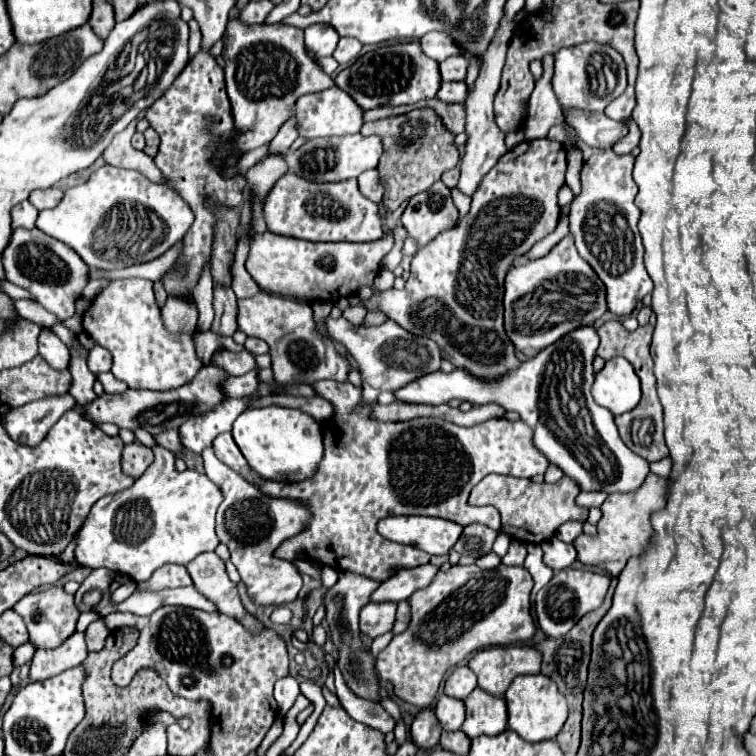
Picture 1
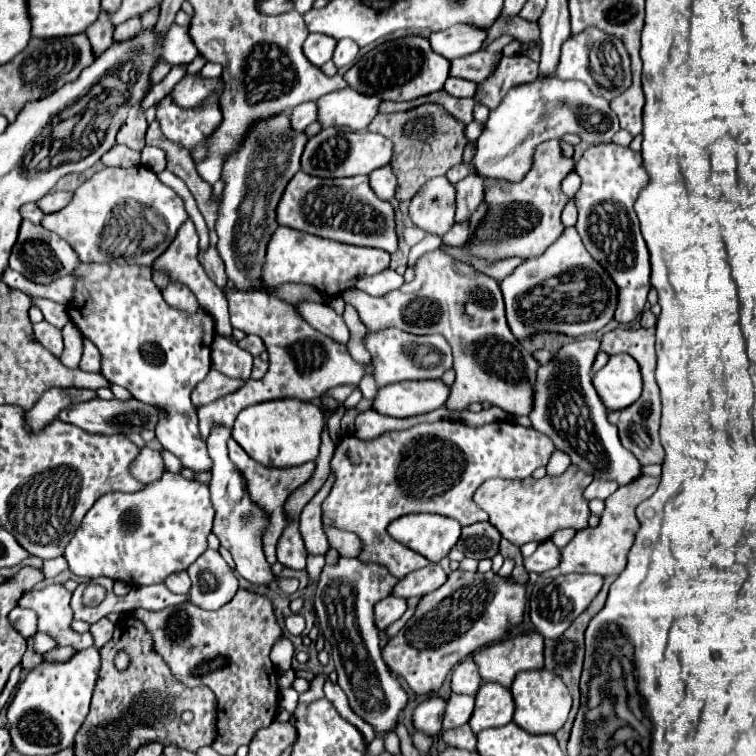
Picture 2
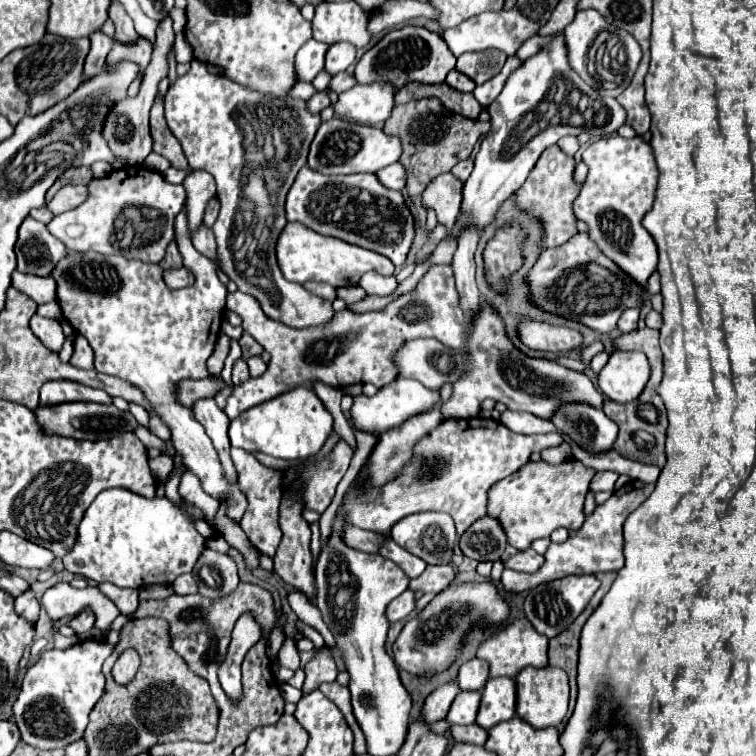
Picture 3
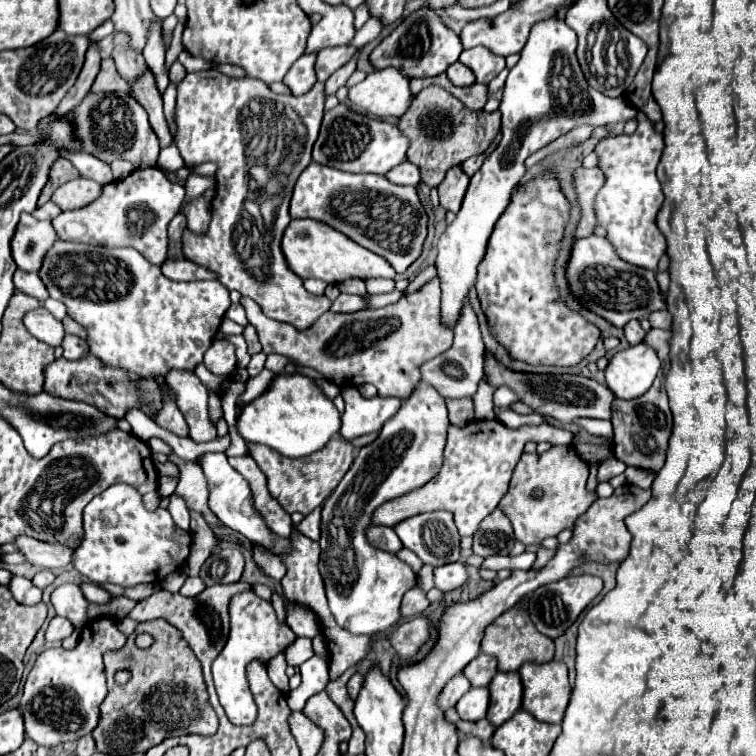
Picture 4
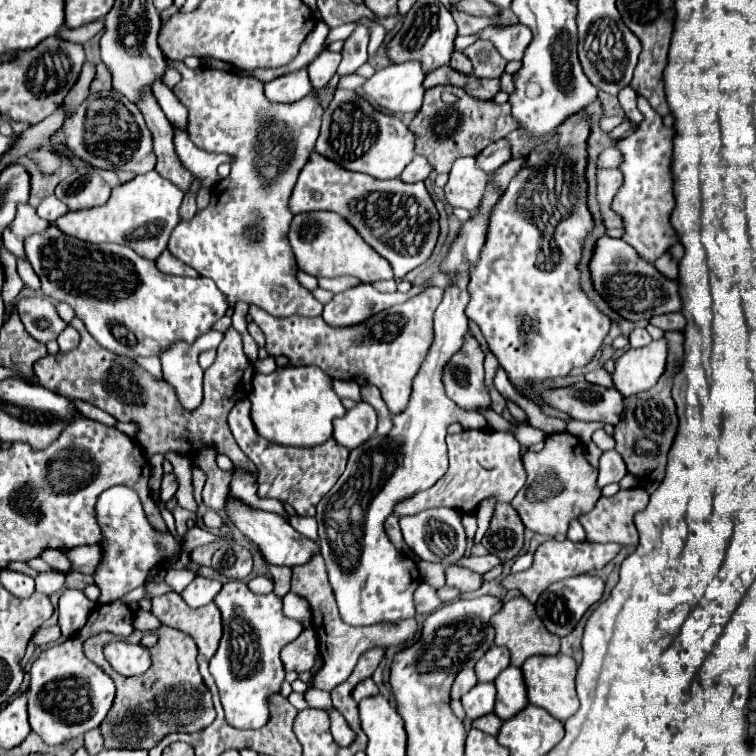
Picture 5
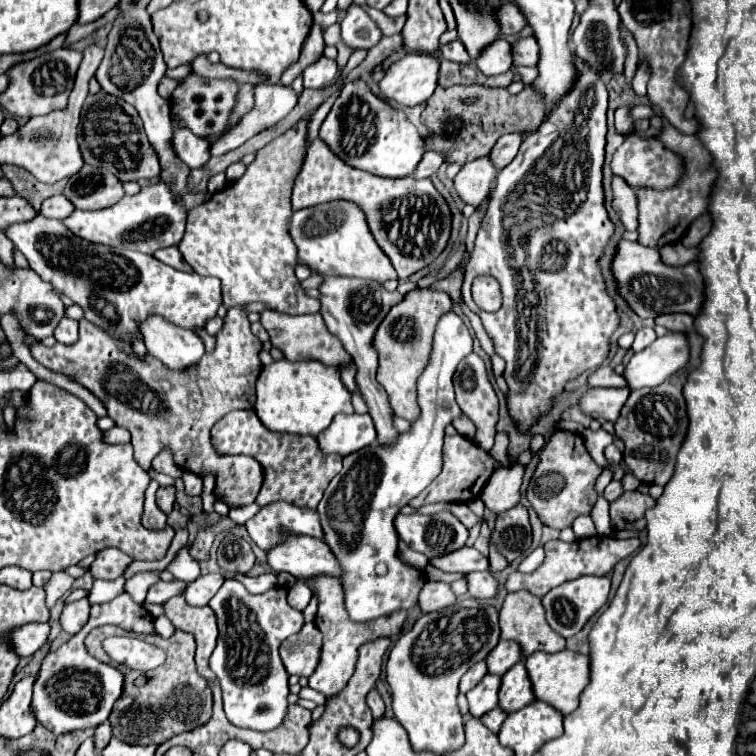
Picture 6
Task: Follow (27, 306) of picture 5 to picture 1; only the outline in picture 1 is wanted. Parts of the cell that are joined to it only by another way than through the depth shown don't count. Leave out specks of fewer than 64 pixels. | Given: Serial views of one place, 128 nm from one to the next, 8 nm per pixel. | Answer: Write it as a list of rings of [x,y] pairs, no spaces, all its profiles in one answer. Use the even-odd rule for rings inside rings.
[[[44,328],[44,332],[40,334],[38,348],[40,348],[40,356],[52,368],[56,368],[56,370],[66,370],[68,368],[70,352],[68,352],[68,348],[60,342],[60,338],[50,328]]]

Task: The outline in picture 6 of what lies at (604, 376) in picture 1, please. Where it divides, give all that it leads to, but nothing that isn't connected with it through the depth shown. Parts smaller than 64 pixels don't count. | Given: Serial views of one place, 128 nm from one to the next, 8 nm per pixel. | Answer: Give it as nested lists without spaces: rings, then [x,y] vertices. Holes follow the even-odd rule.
[[[668,332],[662,338],[656,338],[642,352],[632,354],[630,362],[624,368],[624,378],[630,390],[654,388],[662,384],[676,370],[684,368],[688,362],[686,336],[678,332]]]

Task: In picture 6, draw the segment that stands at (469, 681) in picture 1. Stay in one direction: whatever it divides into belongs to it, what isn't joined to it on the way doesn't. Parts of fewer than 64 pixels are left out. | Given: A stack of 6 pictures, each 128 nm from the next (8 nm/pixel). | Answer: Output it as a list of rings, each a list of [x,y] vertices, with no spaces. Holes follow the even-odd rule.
[[[500,640],[498,646],[486,656],[486,666],[488,666],[488,674],[496,674],[502,676],[506,674],[518,660],[520,660],[520,646],[516,642],[504,642]]]

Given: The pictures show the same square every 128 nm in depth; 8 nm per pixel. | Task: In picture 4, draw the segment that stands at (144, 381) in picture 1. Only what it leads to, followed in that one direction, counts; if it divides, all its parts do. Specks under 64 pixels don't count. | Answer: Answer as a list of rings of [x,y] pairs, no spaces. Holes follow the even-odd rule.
[[[192,174],[188,180],[186,180],[186,195],[184,200],[191,200],[200,196],[202,192],[205,192],[216,183],[215,176],[198,176],[198,174]],[[56,240],[42,264],[40,278],[44,280],[50,298],[64,302],[68,316],[88,332],[90,354],[94,354],[104,366],[122,368],[144,378],[164,378],[168,370],[174,368],[194,372],[202,362],[204,352],[210,348],[222,316],[230,308],[228,288],[218,280],[172,282],[160,272],[160,268],[156,268],[156,264],[150,264],[134,248],[104,248]],[[202,454],[200,458],[200,466],[204,470],[204,476],[206,476],[206,482],[208,482],[208,490],[210,490],[210,510],[228,526],[232,528],[234,532],[240,532],[242,536],[246,536],[248,540],[252,542],[260,542],[264,546],[268,546],[274,554],[280,554],[280,552],[286,552],[290,542],[288,538],[280,540],[276,536],[272,536],[266,528],[266,524],[262,522],[260,514],[256,512],[254,504],[252,504],[252,496],[250,496],[250,488],[248,488],[248,482],[228,464],[228,458],[224,454]]]

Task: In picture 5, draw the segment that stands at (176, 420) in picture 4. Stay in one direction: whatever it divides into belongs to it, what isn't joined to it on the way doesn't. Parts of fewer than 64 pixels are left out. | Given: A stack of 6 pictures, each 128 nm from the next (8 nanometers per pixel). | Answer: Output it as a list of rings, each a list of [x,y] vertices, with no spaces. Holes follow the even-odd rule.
[[[152,356],[152,358],[136,358],[136,362],[146,368],[146,372],[150,372],[156,380],[162,380],[162,370],[160,370],[160,358]]]

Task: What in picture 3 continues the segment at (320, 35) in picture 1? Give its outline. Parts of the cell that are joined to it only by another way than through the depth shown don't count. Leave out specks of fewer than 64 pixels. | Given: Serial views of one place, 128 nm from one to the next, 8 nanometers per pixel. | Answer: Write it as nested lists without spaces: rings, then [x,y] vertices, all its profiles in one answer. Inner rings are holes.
[[[308,40],[296,54],[296,78],[298,82],[312,82],[314,76],[324,68],[328,44]]]

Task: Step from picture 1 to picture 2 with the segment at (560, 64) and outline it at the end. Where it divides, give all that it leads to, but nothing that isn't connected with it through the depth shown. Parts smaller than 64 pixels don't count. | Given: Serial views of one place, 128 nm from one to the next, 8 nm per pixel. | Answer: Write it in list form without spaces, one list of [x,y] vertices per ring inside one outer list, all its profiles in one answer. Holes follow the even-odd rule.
[[[588,28],[588,30],[584,30],[584,34],[572,36],[562,44],[562,58],[560,58],[560,64],[556,68],[556,78],[580,80],[596,96],[616,98],[632,82],[630,58],[628,58],[628,54],[626,54],[626,50],[618,38],[608,36],[608,34],[600,32],[598,28]]]

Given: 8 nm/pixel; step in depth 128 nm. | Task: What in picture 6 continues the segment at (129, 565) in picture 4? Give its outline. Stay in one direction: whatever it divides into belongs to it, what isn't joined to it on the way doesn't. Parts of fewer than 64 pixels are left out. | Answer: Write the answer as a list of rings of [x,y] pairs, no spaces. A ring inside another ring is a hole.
[[[124,574],[116,580],[94,580],[94,586],[88,596],[90,604],[104,604],[108,600],[114,600],[124,592],[124,584],[126,584]]]

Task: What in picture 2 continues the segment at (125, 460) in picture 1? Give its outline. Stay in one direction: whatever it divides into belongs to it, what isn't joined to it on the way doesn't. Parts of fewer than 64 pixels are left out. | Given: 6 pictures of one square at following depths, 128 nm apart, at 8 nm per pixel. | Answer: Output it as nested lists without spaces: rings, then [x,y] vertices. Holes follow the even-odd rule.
[[[140,448],[140,454],[130,464],[132,476],[144,484],[156,480],[156,476],[160,476],[162,470],[164,470],[164,462],[162,462],[160,452],[150,450],[150,448]]]

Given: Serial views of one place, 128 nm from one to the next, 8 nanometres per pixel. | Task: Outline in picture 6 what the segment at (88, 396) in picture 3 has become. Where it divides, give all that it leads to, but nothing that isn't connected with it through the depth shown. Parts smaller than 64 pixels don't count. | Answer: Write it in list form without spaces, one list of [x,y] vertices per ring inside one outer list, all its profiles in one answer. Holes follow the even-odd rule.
[[[242,306],[228,310],[224,318],[224,326],[216,334],[216,350],[212,354],[206,354],[200,360],[200,368],[192,368],[192,372],[168,372],[160,362],[152,360],[152,356],[148,356],[146,360],[140,360],[134,356],[130,344],[124,344],[122,340],[112,340],[112,336],[108,336],[106,332],[100,332],[100,328],[96,328],[94,324],[88,324],[88,320],[84,318],[78,322],[80,322],[80,340],[76,344],[72,346],[56,344],[52,348],[46,348],[38,342],[32,348],[32,356],[48,370],[66,374],[68,378],[80,382],[98,400],[102,400],[102,404],[108,410],[108,416],[116,422],[116,426],[122,426],[132,434],[134,458],[142,468],[150,470],[154,456],[160,454],[162,450],[170,450],[174,454],[174,462],[182,470],[198,474],[198,476],[206,476],[214,472],[216,474],[214,492],[220,494],[226,504],[230,506],[252,504],[262,486],[260,464],[256,464],[256,460],[248,456],[220,456],[216,448],[212,446],[212,436],[210,436],[212,426],[222,416],[226,416],[232,410],[252,410],[256,402],[254,384],[262,370],[262,364],[258,358],[262,344],[250,332],[250,322],[248,322],[248,316],[242,312]]]

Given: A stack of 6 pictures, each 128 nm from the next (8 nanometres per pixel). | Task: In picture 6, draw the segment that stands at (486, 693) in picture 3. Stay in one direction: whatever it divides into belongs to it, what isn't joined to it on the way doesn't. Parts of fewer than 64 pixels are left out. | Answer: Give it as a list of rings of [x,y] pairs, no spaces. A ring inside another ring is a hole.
[[[522,660],[518,664],[514,664],[502,676],[498,698],[500,698],[500,708],[506,714],[516,712],[516,710],[520,710],[520,708],[524,708],[524,706],[534,702],[532,684],[530,684],[530,678],[526,676],[526,668],[524,668]]]

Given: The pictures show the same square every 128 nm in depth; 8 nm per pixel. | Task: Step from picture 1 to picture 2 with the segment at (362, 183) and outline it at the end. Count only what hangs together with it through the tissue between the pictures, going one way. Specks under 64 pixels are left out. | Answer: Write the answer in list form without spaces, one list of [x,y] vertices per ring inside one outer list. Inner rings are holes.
[[[382,166],[374,172],[368,174],[368,180],[370,180],[370,188],[374,190],[374,194],[380,198],[380,200],[390,200],[394,198],[394,192],[396,192],[396,178],[392,176],[392,170],[388,166]]]

